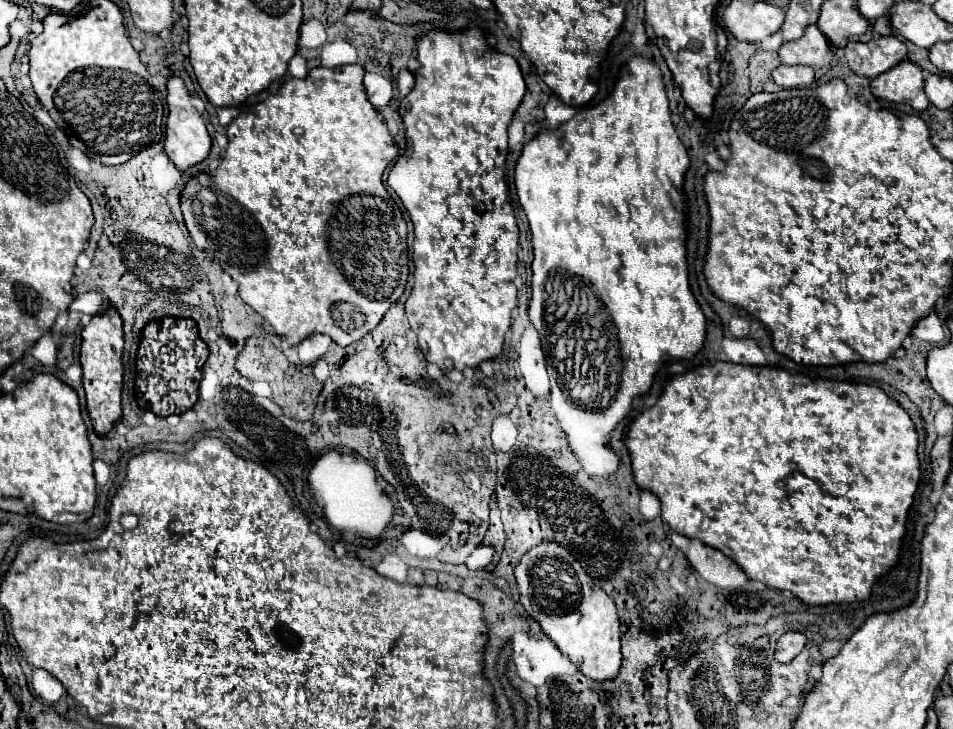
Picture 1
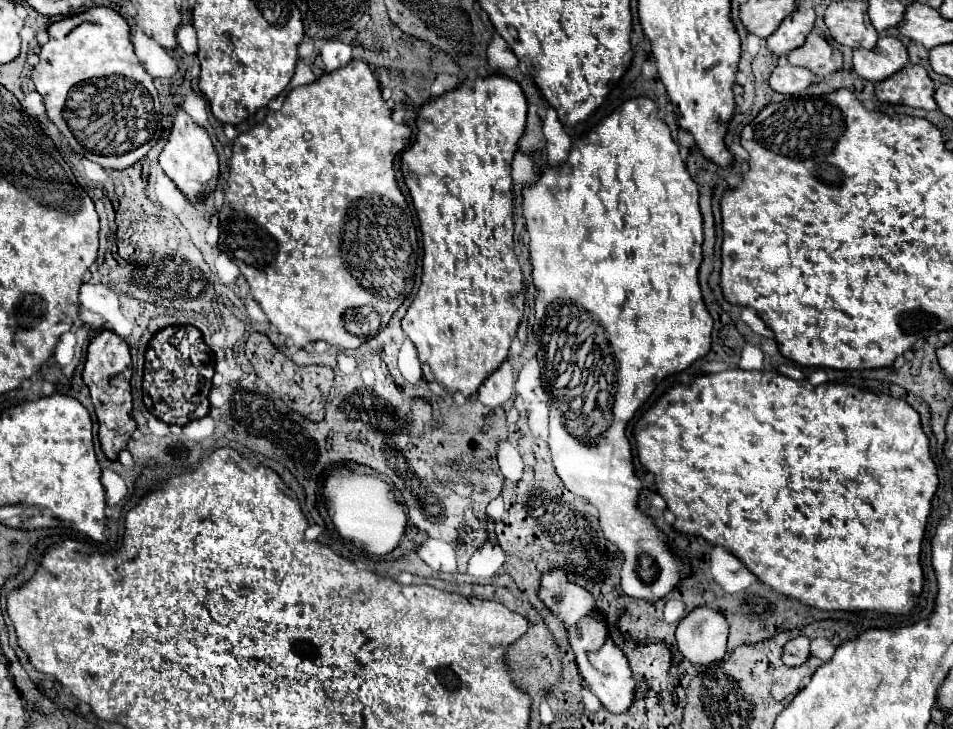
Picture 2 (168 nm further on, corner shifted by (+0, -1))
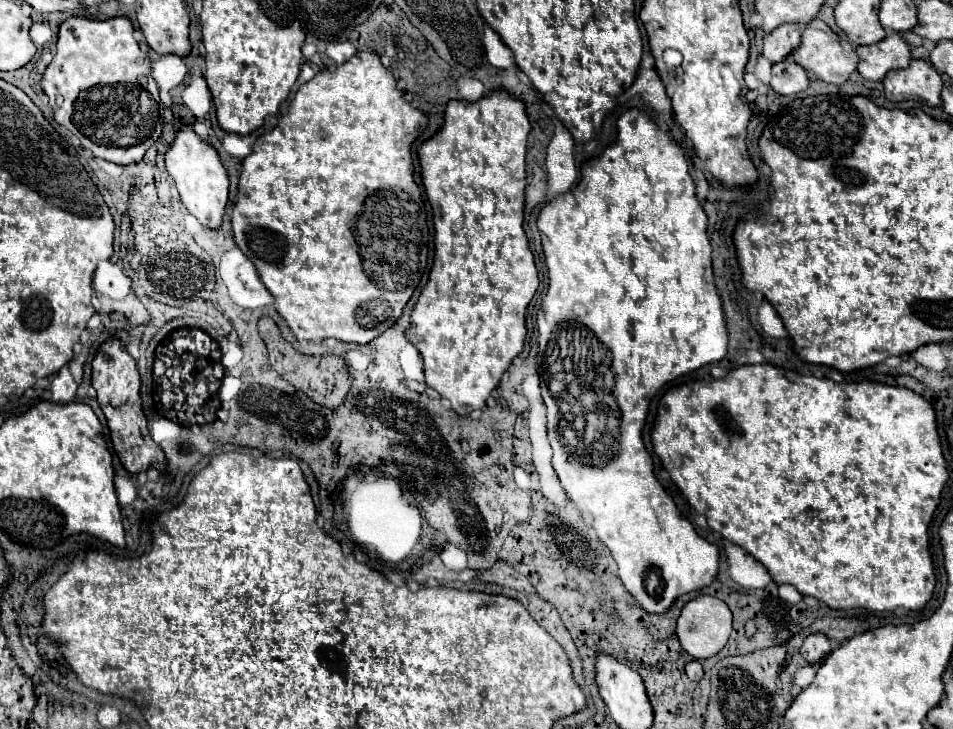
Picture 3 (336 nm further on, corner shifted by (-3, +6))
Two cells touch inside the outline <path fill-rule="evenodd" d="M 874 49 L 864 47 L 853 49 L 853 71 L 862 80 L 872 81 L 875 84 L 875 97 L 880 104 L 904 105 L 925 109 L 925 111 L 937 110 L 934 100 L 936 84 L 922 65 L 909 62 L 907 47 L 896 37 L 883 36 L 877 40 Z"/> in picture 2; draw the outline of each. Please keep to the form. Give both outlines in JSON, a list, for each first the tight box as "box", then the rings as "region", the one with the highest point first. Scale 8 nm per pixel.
[{"box":[852,34,909,84],"region":[[[881,34],[877,41],[874,49],[853,49],[852,59],[853,71],[862,80],[874,84],[897,73],[909,63],[907,47],[898,38]]]},{"box":[875,63,937,110],"region":[[[908,63],[900,71],[890,77],[876,82],[875,97],[880,104],[904,105],[937,110],[934,100],[936,84],[922,65]]]}]

